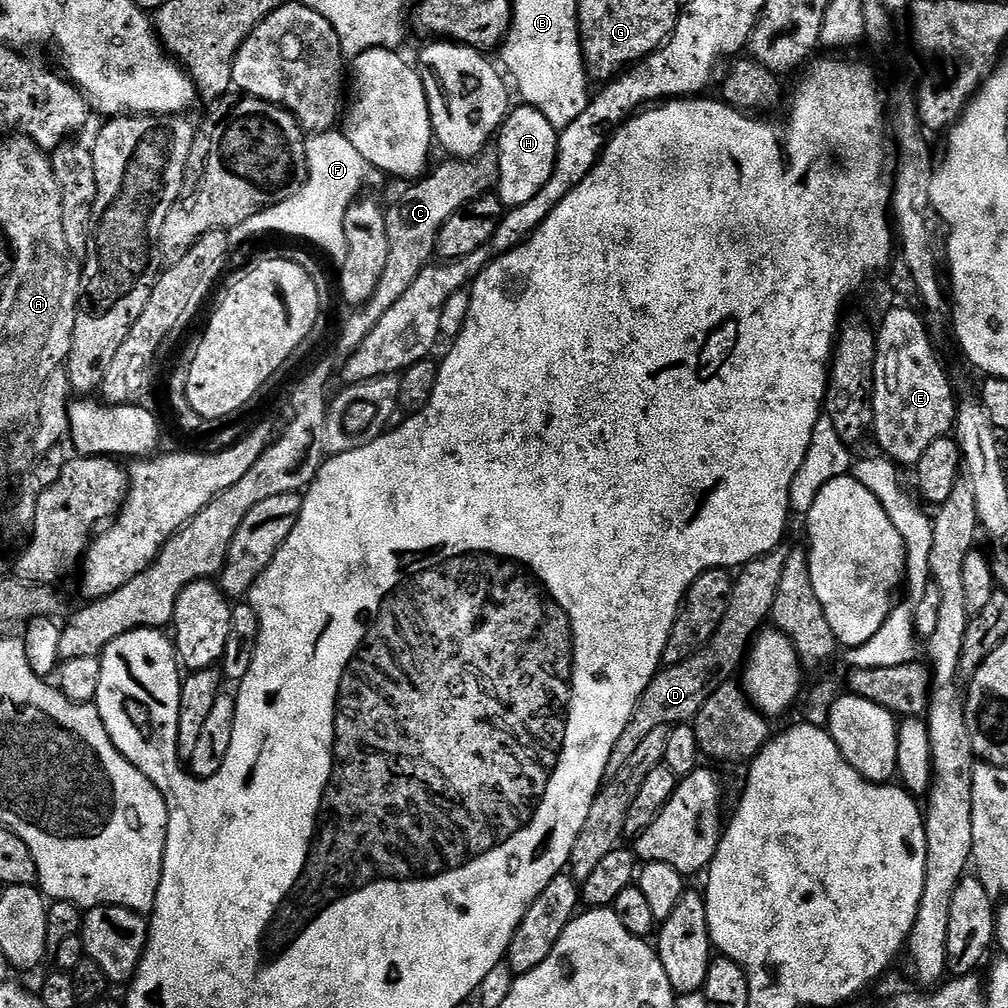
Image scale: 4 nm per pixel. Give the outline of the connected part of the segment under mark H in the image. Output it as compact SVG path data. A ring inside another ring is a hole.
M513 107L504 117L504 123L500 125L500 131L494 140L500 171L498 195L508 210L530 202L530 198L534 198L534 194L538 194L538 190L542 190L542 186L550 182L556 165L558 129L536 108L521 107Z

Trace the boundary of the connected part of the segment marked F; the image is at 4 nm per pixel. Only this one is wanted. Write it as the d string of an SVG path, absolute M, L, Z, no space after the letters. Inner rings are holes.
M343 131L317 132L309 135L307 142L306 154L310 161L308 178L300 187L300 191L295 192L289 200L283 200L281 204L276 204L274 207L266 209L262 214L242 222L242 226L227 229L228 243L233 249L242 247L251 236L260 236L263 232L281 232L284 236L301 236L302 239L317 244L322 251L329 252L336 259L336 262L344 261L348 253L346 230L344 229L348 206L353 204L367 189L364 188L367 184L372 184L378 179L378 173L370 162L366 162L366 158L362 158L362 154L358 154L358 150L354 150L354 146L350 146L350 142L344 137Z

